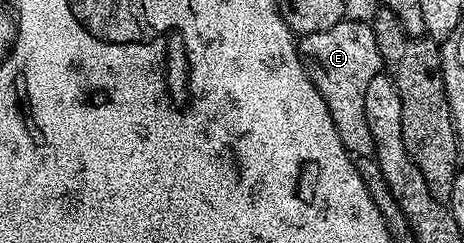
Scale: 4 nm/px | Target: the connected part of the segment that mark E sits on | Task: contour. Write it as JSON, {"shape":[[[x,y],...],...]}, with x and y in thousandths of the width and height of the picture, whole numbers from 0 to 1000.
{"shape":[[[741,78],[709,111],[709,128],[655,136],[642,156],[644,239],[653,247],[666,325],[692,374],[692,407],[718,473],[718,506],[735,556],[735,588],[767,650],[806,634],[804,539],[787,494],[787,374],[795,342],[825,284],[825,230],[813,193],[813,144],[804,144],[789,82]]]}

